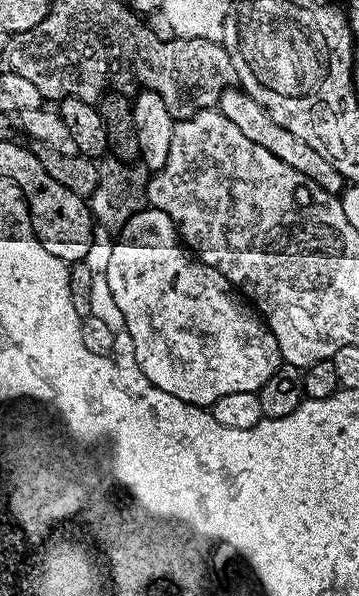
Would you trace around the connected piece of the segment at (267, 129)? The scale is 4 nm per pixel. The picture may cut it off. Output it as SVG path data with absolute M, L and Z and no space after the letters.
M240 87L226 88L219 98L217 108L228 120L235 122L235 127L246 138L251 138L251 142L255 142L255 146L263 146L263 150L269 150L271 154L275 154L275 158L279 158L279 162L287 162L287 166L291 166L291 170L299 170L303 174L307 174L307 178L311 178L319 186L323 186L323 190L334 194L342 191L343 177L339 169L327 158L323 158L323 154L319 154L319 150L311 150L311 146L307 146L307 142L303 142L301 138L295 138L295 134L291 134L289 130L283 130L283 126L279 126L275 122L275 118L271 118L271 114L267 114L267 110L263 106L259 106L259 102L255 102L255 98L251 98L241 91Z

